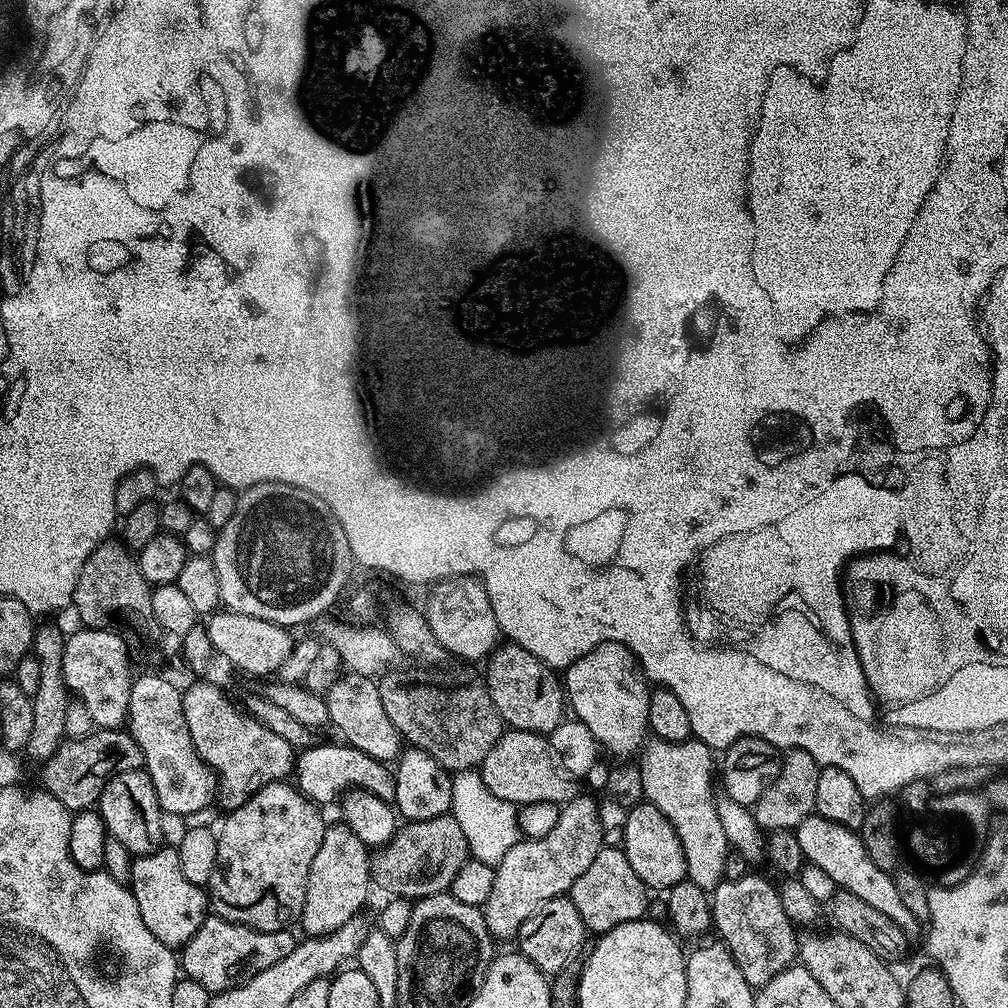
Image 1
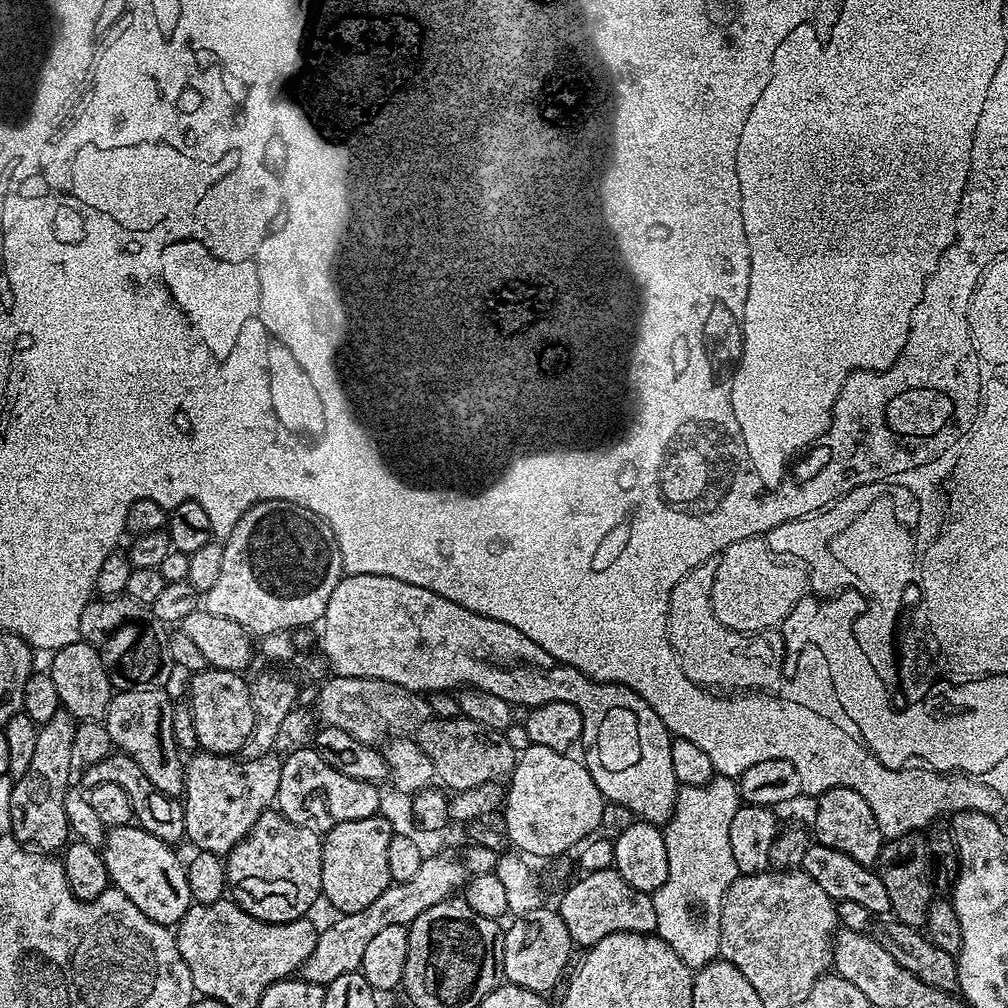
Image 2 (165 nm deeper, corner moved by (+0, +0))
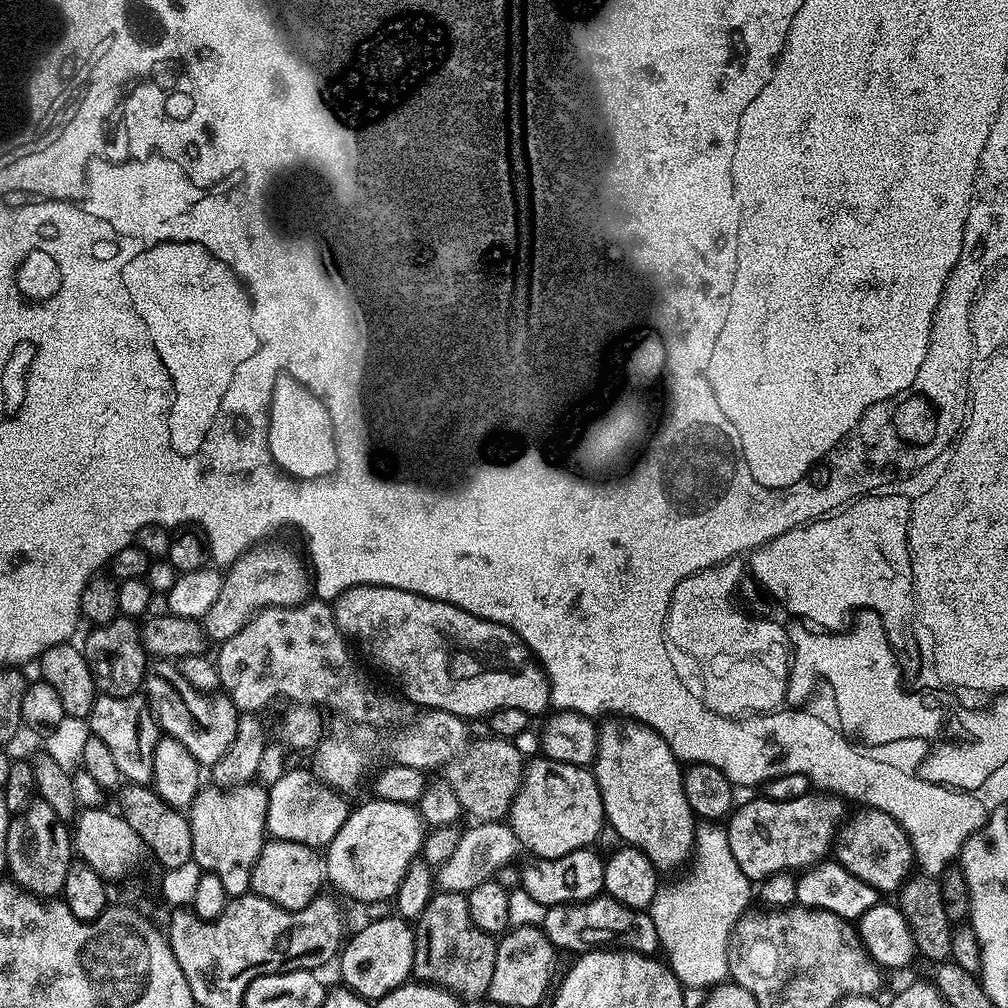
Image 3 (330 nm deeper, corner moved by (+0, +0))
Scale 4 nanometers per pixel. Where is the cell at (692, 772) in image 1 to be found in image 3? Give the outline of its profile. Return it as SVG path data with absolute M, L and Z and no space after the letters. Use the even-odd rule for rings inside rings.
M704 822L696 829L692 880L670 888L661 887L652 900L650 915L658 930L663 959L685 989L711 990L727 981L728 944L741 916L754 900L753 881L742 874L742 866L730 851L727 827Z

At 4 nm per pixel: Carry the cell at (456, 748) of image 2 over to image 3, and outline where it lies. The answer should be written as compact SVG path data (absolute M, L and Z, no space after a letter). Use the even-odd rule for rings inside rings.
M503 738L480 740L447 765L446 781L457 795L463 811L476 822L500 822L511 813L513 800L525 780L526 759L513 741Z

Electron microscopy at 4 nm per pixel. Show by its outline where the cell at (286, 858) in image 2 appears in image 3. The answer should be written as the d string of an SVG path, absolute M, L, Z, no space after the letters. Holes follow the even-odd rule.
M269 839L260 851L258 862L252 868L251 891L291 912L305 908L314 897L321 895L326 884L326 864L317 849L290 842Z

